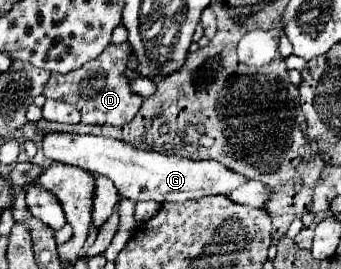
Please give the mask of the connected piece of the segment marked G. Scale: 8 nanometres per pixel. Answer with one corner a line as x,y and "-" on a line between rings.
45,133
43,153
51,161
83,167
95,175
103,175
113,181
119,195
131,201
159,201
159,203
183,203
187,199
201,199
207,195
223,195
239,187
245,177
227,169
219,161
193,161
177,155
165,155
157,151
137,149
131,143
97,135
75,133

